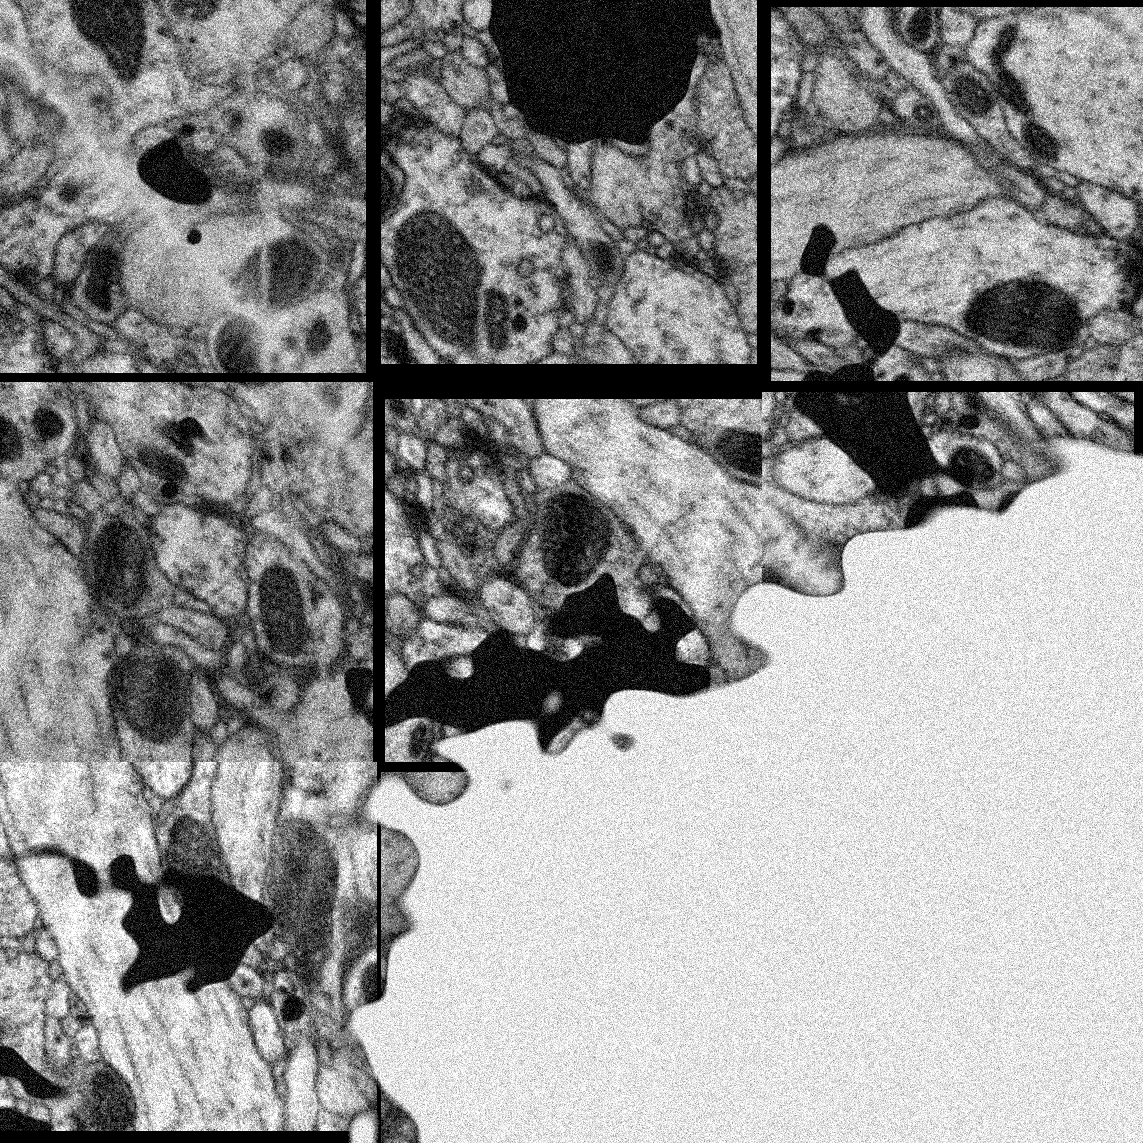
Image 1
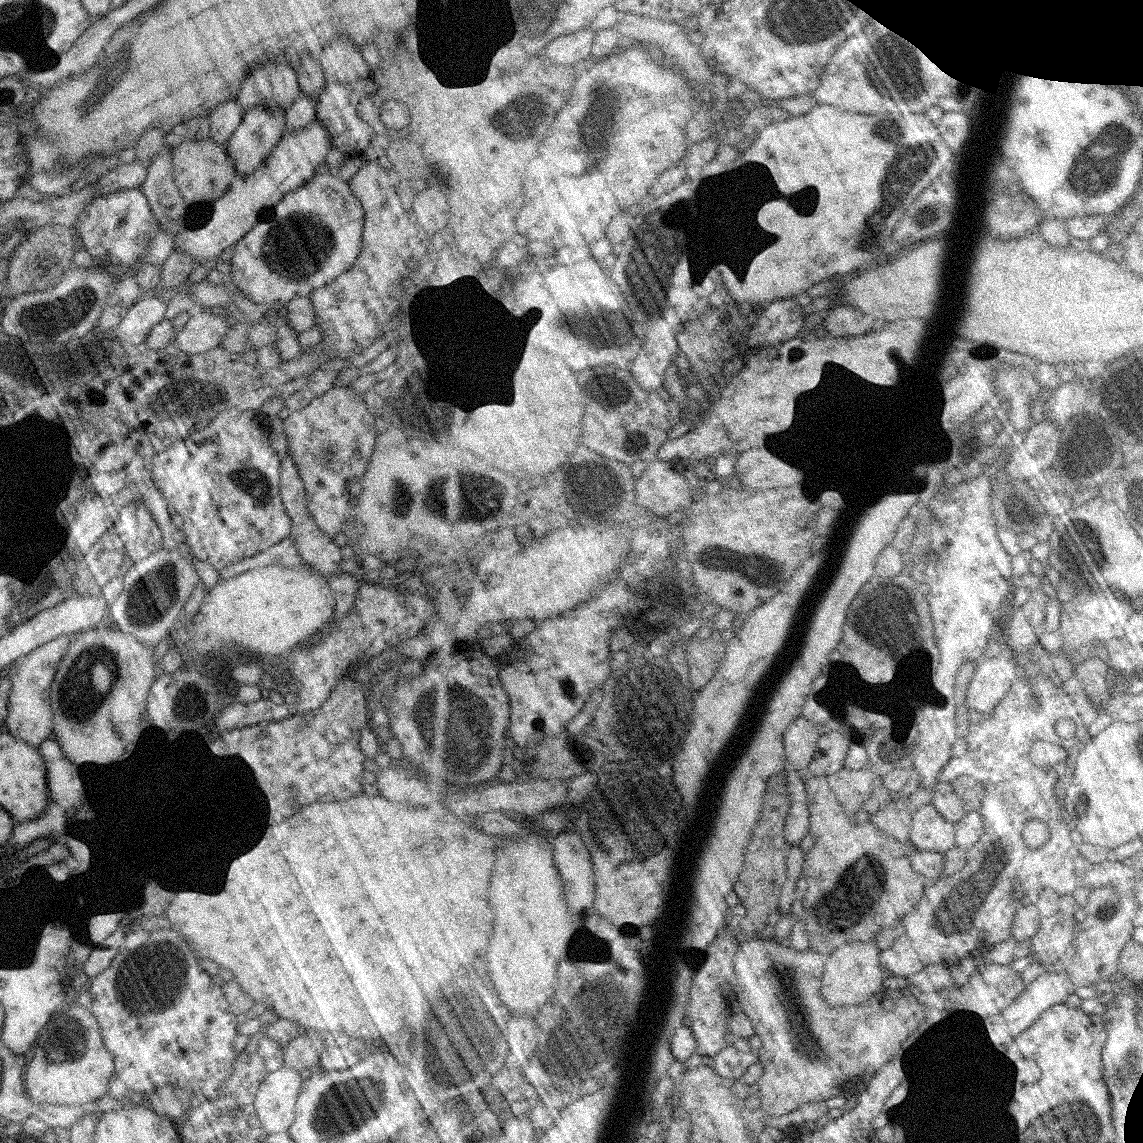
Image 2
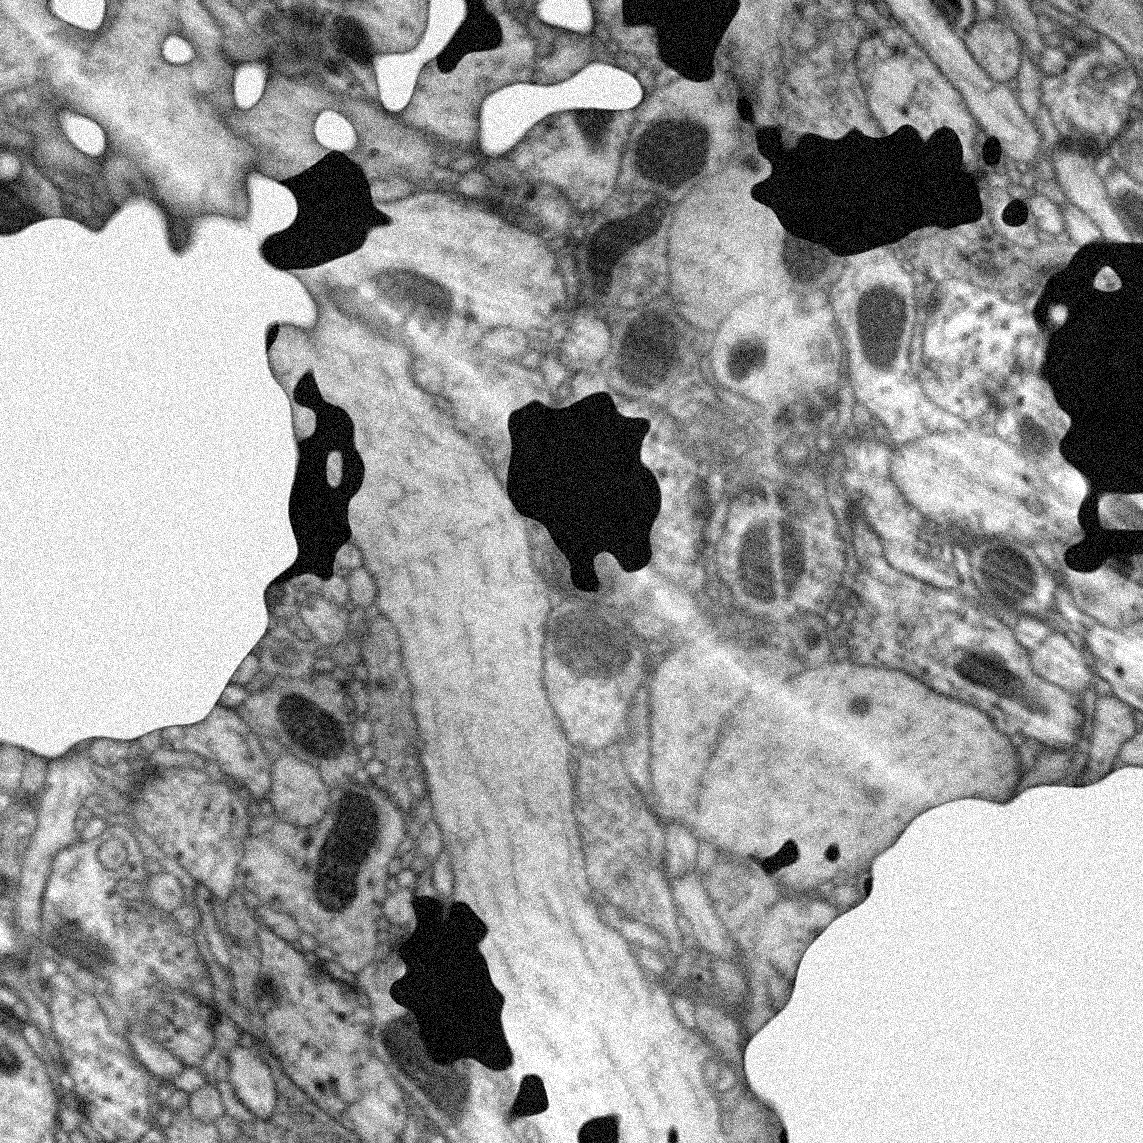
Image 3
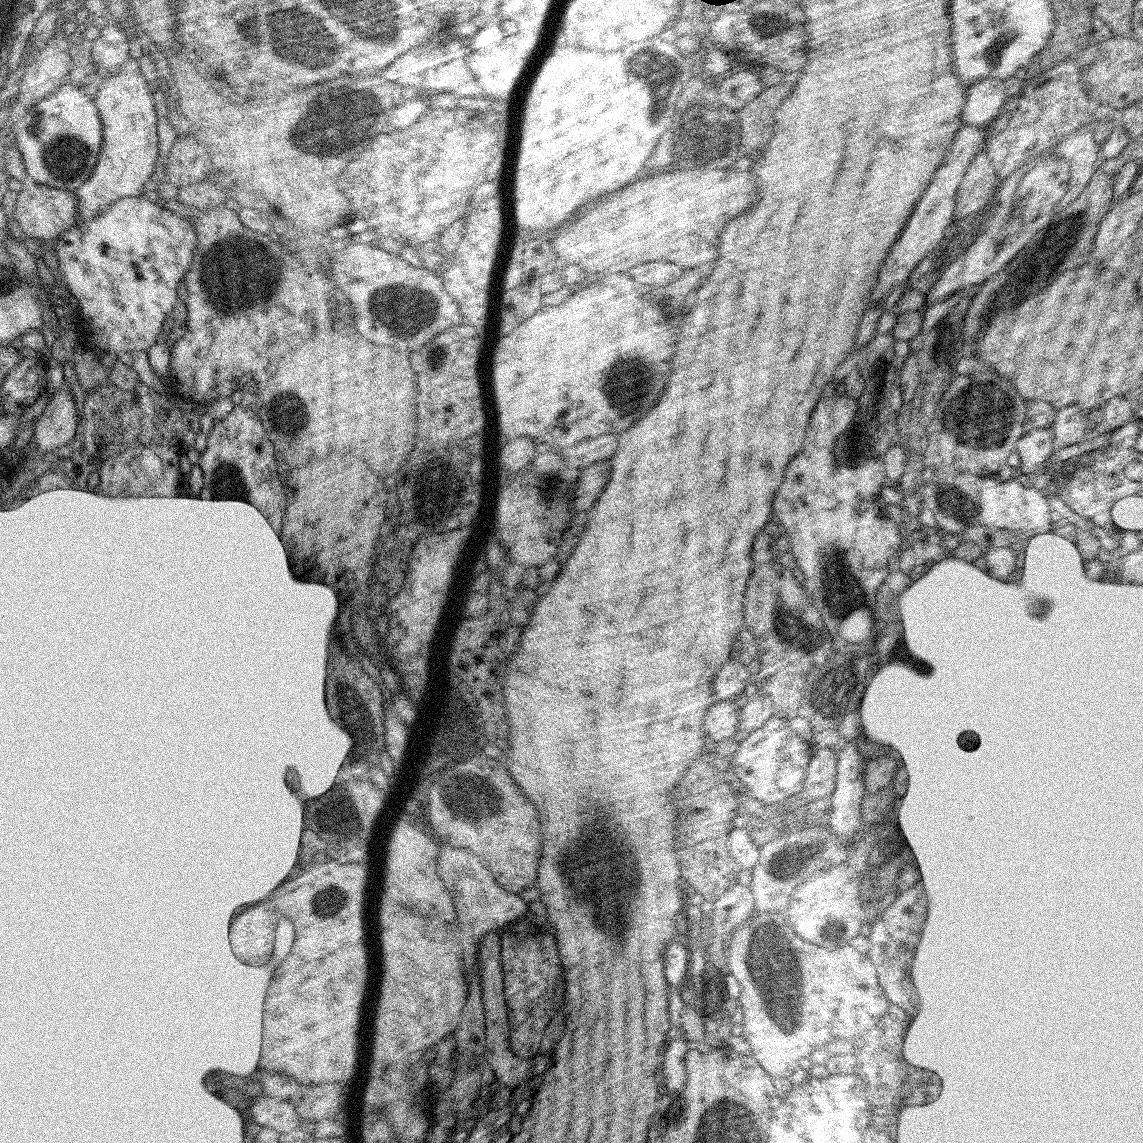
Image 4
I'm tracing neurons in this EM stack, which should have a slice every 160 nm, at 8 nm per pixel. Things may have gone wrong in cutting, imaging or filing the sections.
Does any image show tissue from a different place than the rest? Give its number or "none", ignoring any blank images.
none

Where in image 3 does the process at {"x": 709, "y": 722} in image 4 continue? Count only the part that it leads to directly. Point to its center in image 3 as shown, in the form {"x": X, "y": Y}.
{"x": 360, "y": 588}

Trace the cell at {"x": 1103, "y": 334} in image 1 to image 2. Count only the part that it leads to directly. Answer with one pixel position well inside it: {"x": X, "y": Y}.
{"x": 766, "y": 469}

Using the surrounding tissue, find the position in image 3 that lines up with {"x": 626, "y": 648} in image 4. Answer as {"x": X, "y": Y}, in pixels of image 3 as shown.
{"x": 429, "y": 504}

